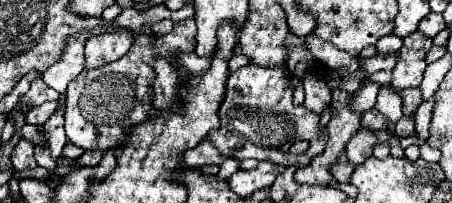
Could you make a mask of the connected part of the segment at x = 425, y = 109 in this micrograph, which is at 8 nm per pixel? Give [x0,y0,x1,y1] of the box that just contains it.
[412,99,434,141]

